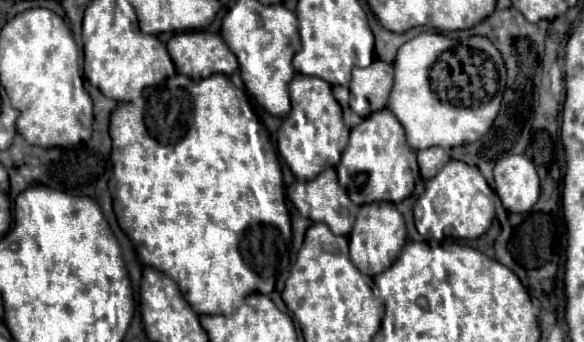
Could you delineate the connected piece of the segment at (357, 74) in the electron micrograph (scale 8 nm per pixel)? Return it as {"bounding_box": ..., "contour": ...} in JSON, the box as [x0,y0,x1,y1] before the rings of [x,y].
{"bounding_box":[351,61,393,117],"contour":[[[373,61],[369,67],[353,69],[351,79],[351,109],[367,117],[375,111],[381,111],[387,105],[387,97],[393,89],[393,65],[385,61]]]}

